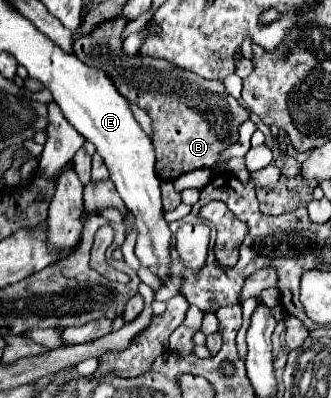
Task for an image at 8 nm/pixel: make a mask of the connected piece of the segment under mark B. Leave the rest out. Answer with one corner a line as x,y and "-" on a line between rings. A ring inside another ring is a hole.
128,18
102,24
90,36
74,42
74,56
86,66
104,70
118,92
148,112
152,120
152,142
156,148
156,172
162,180
176,180
180,175
198,168
210,168
216,174
226,166
218,166
220,154
238,142
238,128
248,120
248,110
234,100
220,80
206,80
176,64
142,54
126,54
122,50
122,32
-
160,102
170,102
160,110

